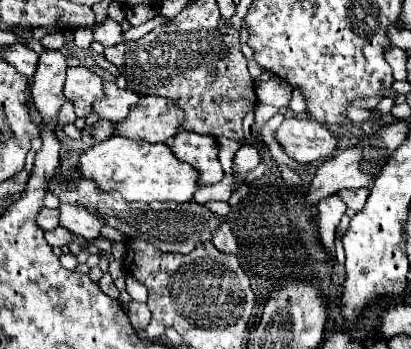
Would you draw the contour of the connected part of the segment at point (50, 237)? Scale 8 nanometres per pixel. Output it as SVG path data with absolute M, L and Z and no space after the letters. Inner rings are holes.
M60 226L50 230L50 232L44 232L44 238L50 246L64 246L64 244L70 244L70 242L84 242L80 238L74 238L74 234L66 234Z

